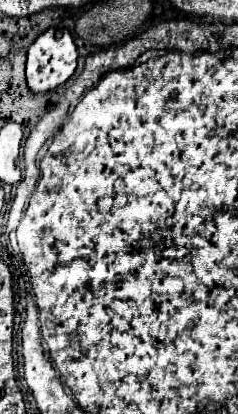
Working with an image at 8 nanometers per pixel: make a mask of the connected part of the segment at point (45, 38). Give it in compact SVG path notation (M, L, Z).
M65 27L43 31L27 55L27 83L33 93L53 91L63 85L77 67L77 47L71 31Z

